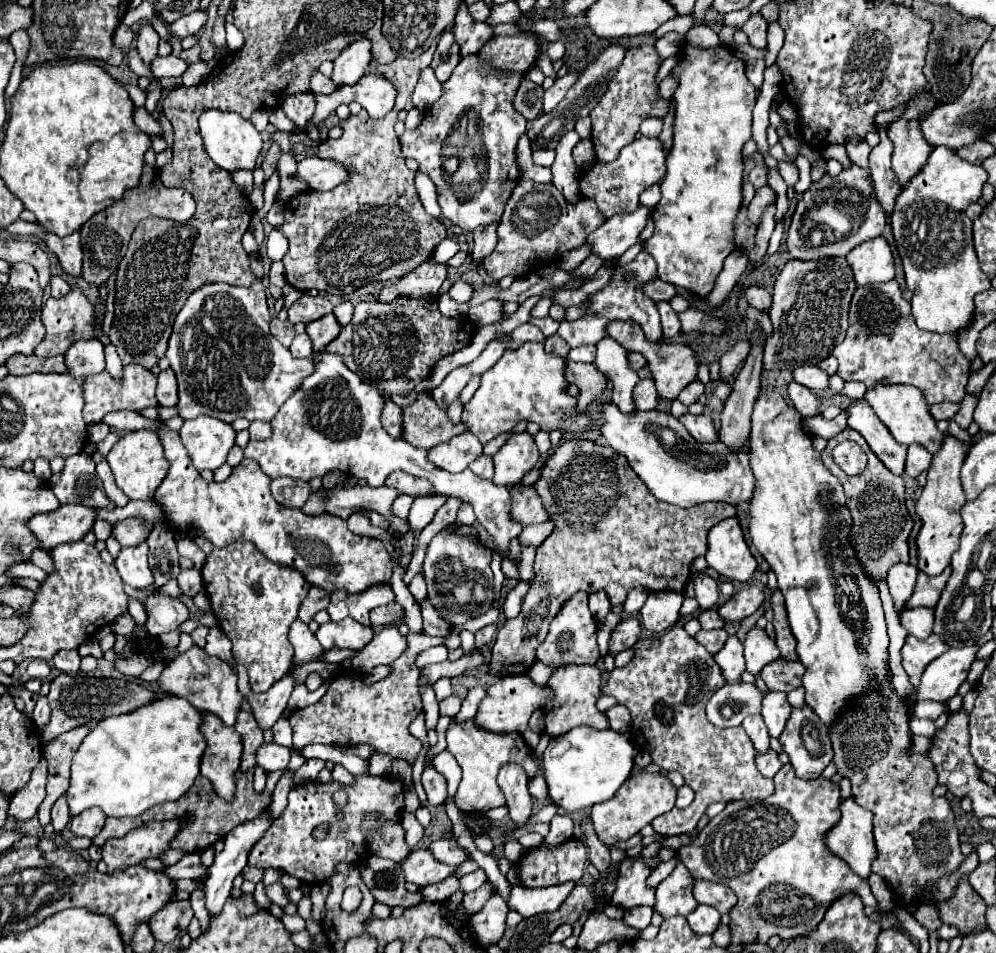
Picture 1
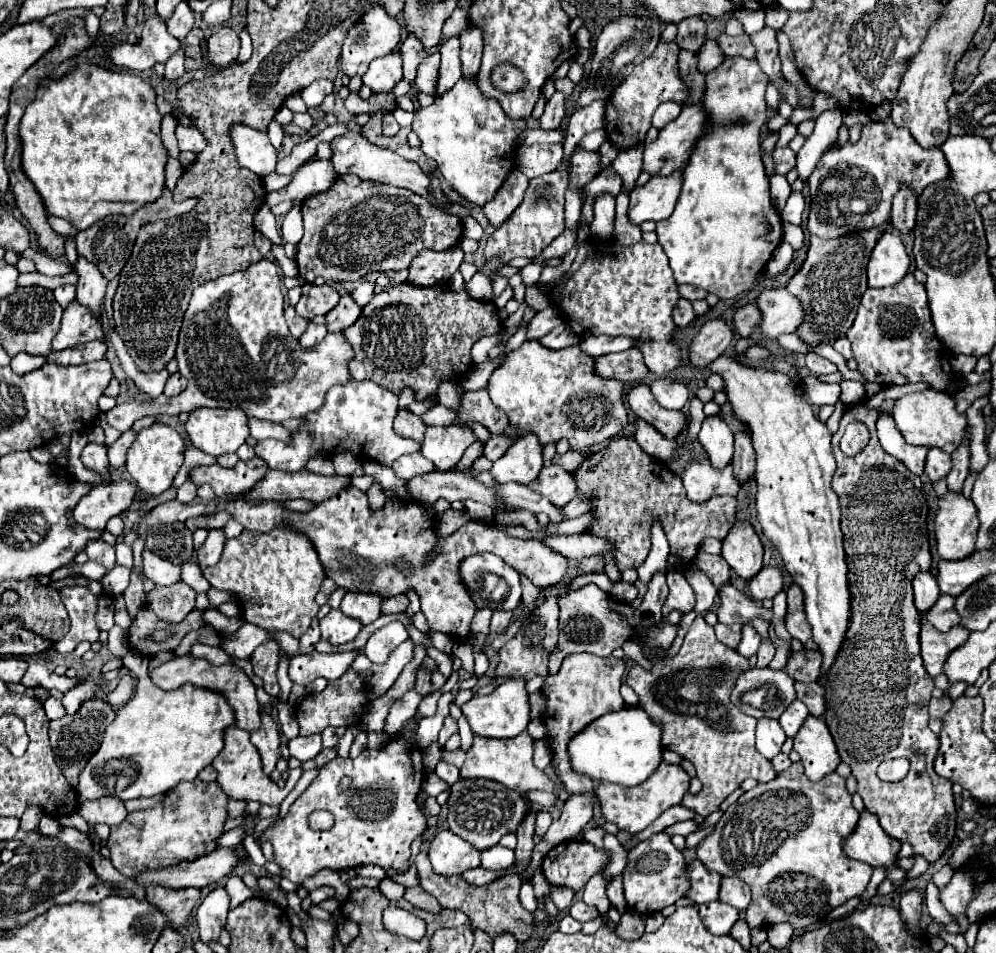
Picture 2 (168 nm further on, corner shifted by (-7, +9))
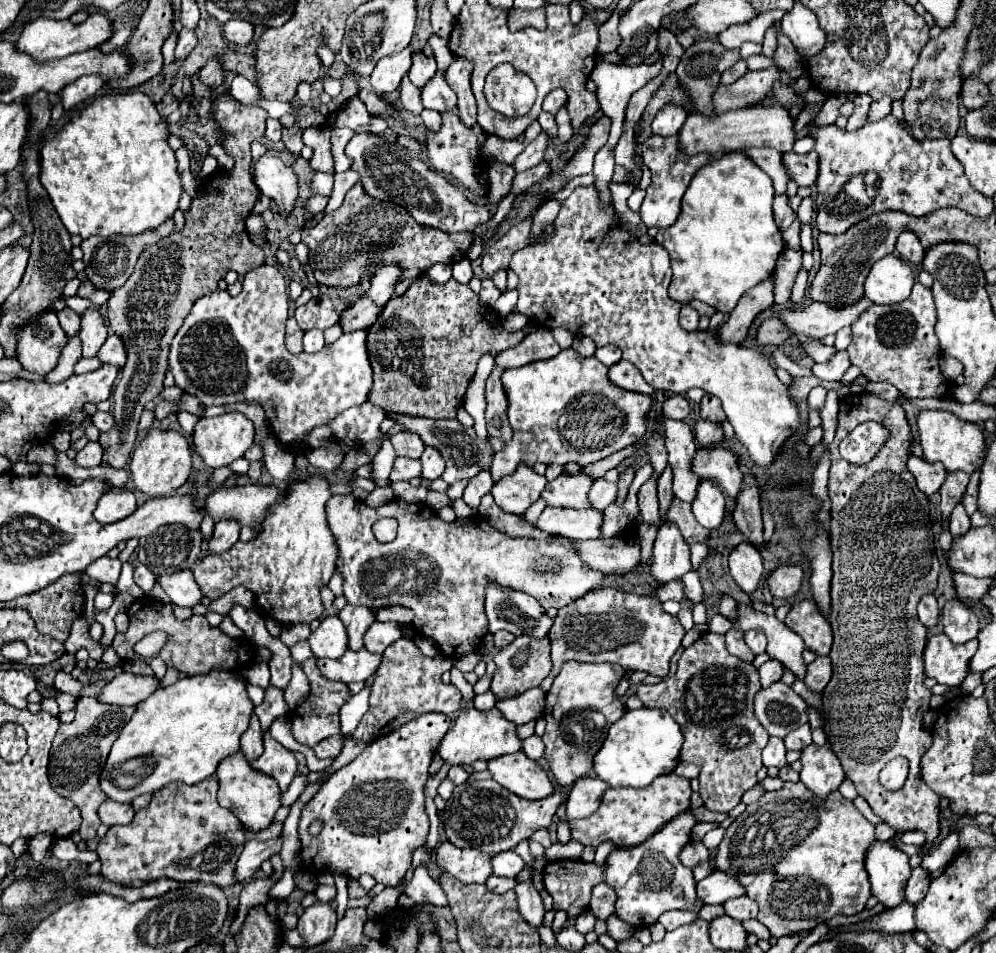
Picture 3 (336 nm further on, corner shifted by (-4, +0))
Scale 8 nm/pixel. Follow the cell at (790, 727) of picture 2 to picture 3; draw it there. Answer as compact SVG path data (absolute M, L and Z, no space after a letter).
M802 724L800 728L786 734L786 738L784 738L786 750L802 750L810 742L812 742L812 736L810 736L810 726L808 724Z

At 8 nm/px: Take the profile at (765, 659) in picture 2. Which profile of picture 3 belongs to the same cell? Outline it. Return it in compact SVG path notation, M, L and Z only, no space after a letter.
M768 660L768 662L764 662L758 668L758 672L760 672L760 684L766 688L766 686L770 686L770 684L774 684L774 682L780 680L780 676L782 676L782 664L778 660Z

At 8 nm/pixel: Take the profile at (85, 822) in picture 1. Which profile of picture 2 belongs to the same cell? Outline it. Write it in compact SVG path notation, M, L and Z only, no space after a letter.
M105 797L105 799L97 799L97 801L79 803L79 811L77 813L83 819L87 819L89 825L107 823L111 827L119 825L127 817L125 803L121 803L121 799L117 799L117 797Z

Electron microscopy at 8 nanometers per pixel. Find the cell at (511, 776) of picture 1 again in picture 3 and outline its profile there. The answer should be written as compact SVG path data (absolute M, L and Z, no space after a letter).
M524 866L522 872L516 876L514 892L516 892L516 898L518 898L518 908L520 908L522 916L532 924L532 928L542 924L546 910L542 906L542 898L538 894L538 890L534 888L530 866Z

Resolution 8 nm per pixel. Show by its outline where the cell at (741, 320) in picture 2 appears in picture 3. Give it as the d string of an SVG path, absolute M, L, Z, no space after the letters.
M766 318L756 332L756 342L758 342L758 346L764 346L764 344L780 346L780 344L784 344L784 340L788 336L790 334L786 332L786 328L782 328L778 318Z

